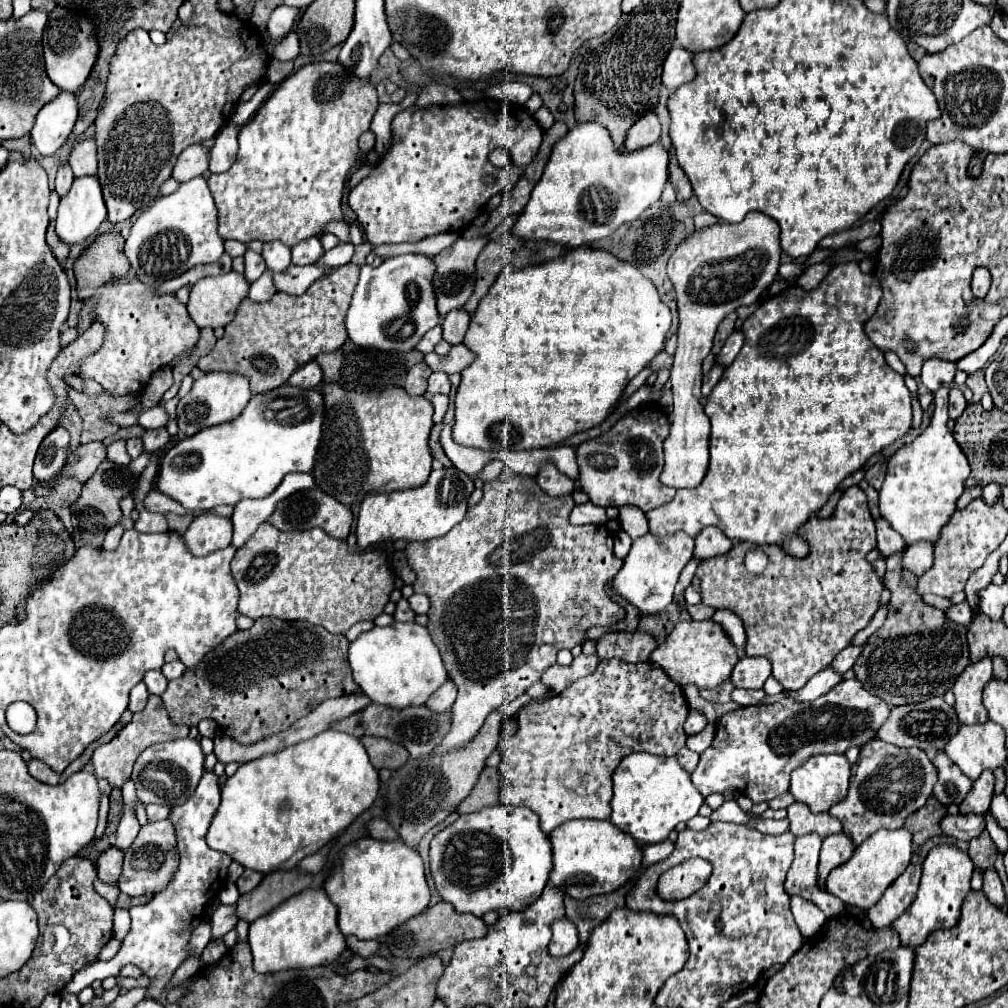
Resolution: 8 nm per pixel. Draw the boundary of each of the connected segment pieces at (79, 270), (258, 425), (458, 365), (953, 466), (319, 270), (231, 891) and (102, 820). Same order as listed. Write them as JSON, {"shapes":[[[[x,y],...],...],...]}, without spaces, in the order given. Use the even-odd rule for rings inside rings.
{"shapes":[[[[105,233],[87,247],[81,257],[75,261],[75,279],[79,301],[87,301],[93,293],[113,281],[129,275],[131,263],[123,253],[125,239],[119,233]]],[[[285,385],[285,387],[277,387],[275,391],[267,391],[267,393],[253,395],[251,401],[247,403],[243,415],[239,415],[239,419],[235,419],[235,423],[225,423],[223,427],[209,427],[207,431],[199,431],[199,435],[187,437],[183,441],[179,441],[175,447],[171,447],[165,453],[165,457],[161,459],[157,489],[163,495],[169,495],[171,499],[179,501],[187,511],[213,509],[215,505],[235,505],[235,503],[239,503],[245,497],[251,497],[251,499],[255,499],[255,497],[267,497],[267,495],[271,495],[279,487],[279,483],[283,481],[283,477],[287,473],[311,473],[313,471],[313,467],[315,467],[315,455],[317,455],[319,441],[321,441],[321,435],[323,435],[323,421],[325,421],[325,401],[323,401],[323,395],[319,395],[317,389],[299,389],[299,387]]],[[[463,343],[453,345],[451,351],[445,357],[439,357],[437,353],[427,353],[425,355],[425,363],[433,371],[443,371],[443,373],[449,373],[449,375],[451,373],[461,373],[473,359],[475,359],[475,355]]],[[[943,383],[935,391],[935,415],[931,425],[911,445],[901,447],[895,455],[891,455],[887,477],[879,491],[881,515],[905,539],[907,545],[913,545],[917,541],[937,543],[943,527],[957,511],[957,499],[965,491],[965,481],[971,471],[967,457],[947,429],[949,391],[951,383]]],[[[291,263],[283,273],[271,273],[271,275],[277,291],[283,291],[287,295],[303,295],[315,281],[327,277],[335,269],[337,267],[321,267],[321,265],[299,267]]],[[[227,883],[225,889],[219,893],[217,899],[219,899],[223,905],[235,905],[237,899],[239,899],[239,891],[237,891],[235,883]]],[[[102,794],[100,797],[100,807],[98,813],[98,823],[95,831],[95,840],[100,839],[107,826],[107,817],[109,812],[109,797],[105,794]]]]}

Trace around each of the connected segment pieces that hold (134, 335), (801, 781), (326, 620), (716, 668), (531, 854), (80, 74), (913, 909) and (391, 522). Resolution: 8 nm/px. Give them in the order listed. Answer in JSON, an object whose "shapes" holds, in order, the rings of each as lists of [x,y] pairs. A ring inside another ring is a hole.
{"shapes":[[[[139,281],[107,285],[95,307],[95,319],[105,325],[107,339],[95,355],[83,361],[81,375],[99,381],[115,397],[143,393],[157,369],[169,365],[199,339],[199,327],[175,295],[157,295],[155,287],[147,287]]],[[[815,755],[803,767],[791,773],[791,795],[795,801],[809,807],[813,813],[827,813],[829,807],[847,797],[851,777],[851,764],[845,755]]],[[[261,523],[255,535],[237,549],[231,561],[231,573],[239,587],[239,613],[251,619],[277,617],[285,621],[309,621],[325,627],[329,633],[345,633],[359,621],[373,621],[383,613],[393,591],[393,573],[383,551],[349,553],[347,543],[327,535],[315,527],[309,531],[279,531],[269,523]]],[[[681,621],[675,625],[675,629],[667,635],[667,639],[651,653],[651,663],[661,667],[671,681],[677,685],[697,685],[699,689],[713,689],[729,679],[731,669],[739,661],[739,655],[735,647],[731,647],[731,641],[723,635],[723,629],[719,629],[719,623],[715,621]]],[[[495,805],[483,811],[461,815],[455,823],[439,831],[431,841],[431,875],[443,901],[451,903],[459,913],[483,917],[489,911],[523,911],[543,893],[553,871],[551,843],[539,827],[539,817],[527,807]]],[[[55,7],[49,13],[49,21],[43,33],[43,57],[45,57],[45,69],[47,69],[49,79],[61,91],[79,93],[79,89],[83,87],[83,83],[87,81],[91,73],[95,55],[97,55],[97,43],[95,43],[91,21],[81,13],[73,13],[69,9]]],[[[937,845],[929,851],[927,859],[923,861],[923,875],[919,883],[919,891],[911,907],[891,923],[891,929],[899,935],[901,943],[915,949],[923,945],[929,935],[937,929],[951,929],[957,925],[961,917],[961,905],[967,893],[971,891],[969,881],[973,875],[973,863],[965,851],[953,845]]],[[[449,467],[431,471],[429,481],[419,489],[397,491],[389,495],[367,495],[361,503],[357,519],[357,545],[359,549],[367,549],[383,541],[429,541],[443,537],[465,517],[471,493],[473,479],[469,475],[463,475],[461,471],[455,471],[455,467]]]]}

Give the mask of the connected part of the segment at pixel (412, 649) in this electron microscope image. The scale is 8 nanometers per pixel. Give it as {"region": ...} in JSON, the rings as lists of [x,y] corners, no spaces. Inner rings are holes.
{"region":[[[393,621],[387,627],[373,627],[359,635],[359,639],[349,645],[349,665],[355,683],[371,701],[395,709],[425,705],[435,689],[447,681],[439,649],[431,641],[427,627],[417,623]]]}

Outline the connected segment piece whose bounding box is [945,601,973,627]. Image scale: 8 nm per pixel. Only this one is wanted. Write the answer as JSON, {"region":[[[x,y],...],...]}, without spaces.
{"region":[[[963,601],[963,603],[959,603],[959,605],[953,605],[951,609],[947,609],[945,611],[947,613],[947,617],[951,619],[951,621],[955,621],[955,623],[959,623],[959,625],[969,625],[971,623],[971,619],[973,619],[973,615],[971,615],[971,609],[967,607],[967,601]]]}

